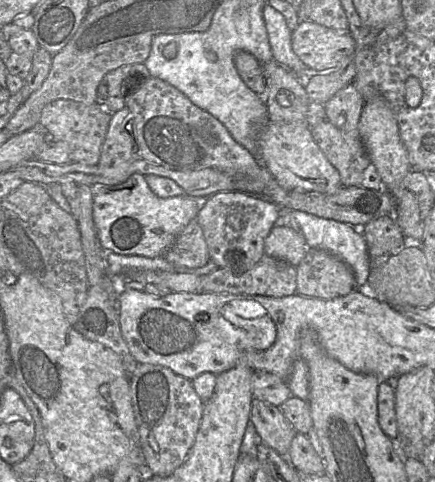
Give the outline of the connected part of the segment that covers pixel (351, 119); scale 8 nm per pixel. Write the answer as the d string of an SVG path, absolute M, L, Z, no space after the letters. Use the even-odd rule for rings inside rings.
M350 83L324 104L326 119L342 131L358 134L363 105L361 94Z

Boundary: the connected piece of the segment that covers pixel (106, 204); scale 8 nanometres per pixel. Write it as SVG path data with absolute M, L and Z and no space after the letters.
M133 173L123 183L116 185L95 184L91 186L91 189L93 195L93 221L102 249L106 252L121 255L138 255L148 258L164 256L181 231L191 220L197 218L203 201L185 194L171 198L159 198L151 191L145 177L139 173Z

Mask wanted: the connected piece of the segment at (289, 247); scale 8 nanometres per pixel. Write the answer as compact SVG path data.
M274 226L264 242L265 254L296 267L305 257L308 246L300 230Z

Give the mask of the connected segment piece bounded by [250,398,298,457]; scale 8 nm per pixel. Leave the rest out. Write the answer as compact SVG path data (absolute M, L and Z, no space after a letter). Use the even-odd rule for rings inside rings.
M253 398L250 423L254 425L263 444L275 450L279 455L287 457L291 442L298 432L285 418L279 407Z

